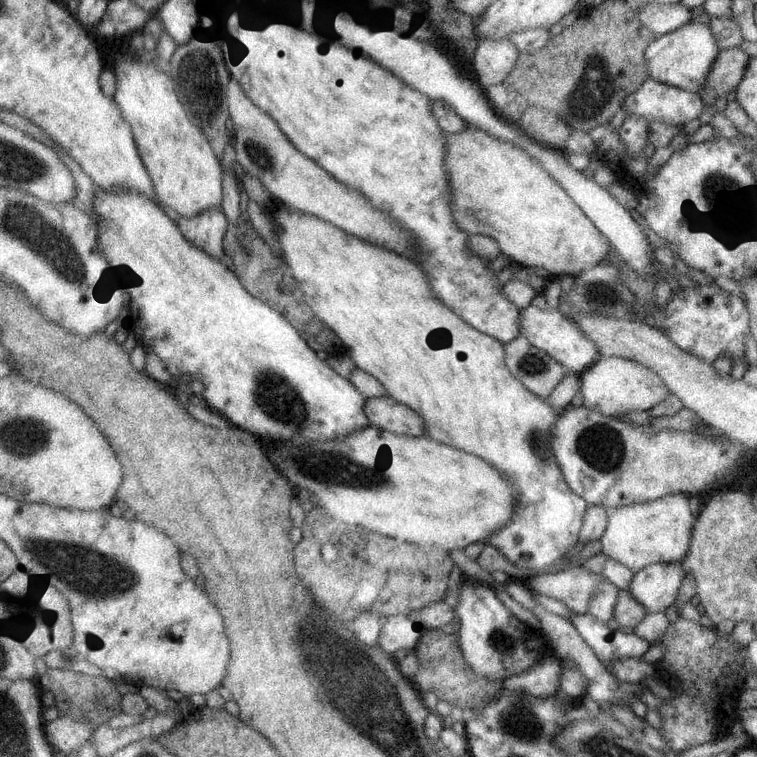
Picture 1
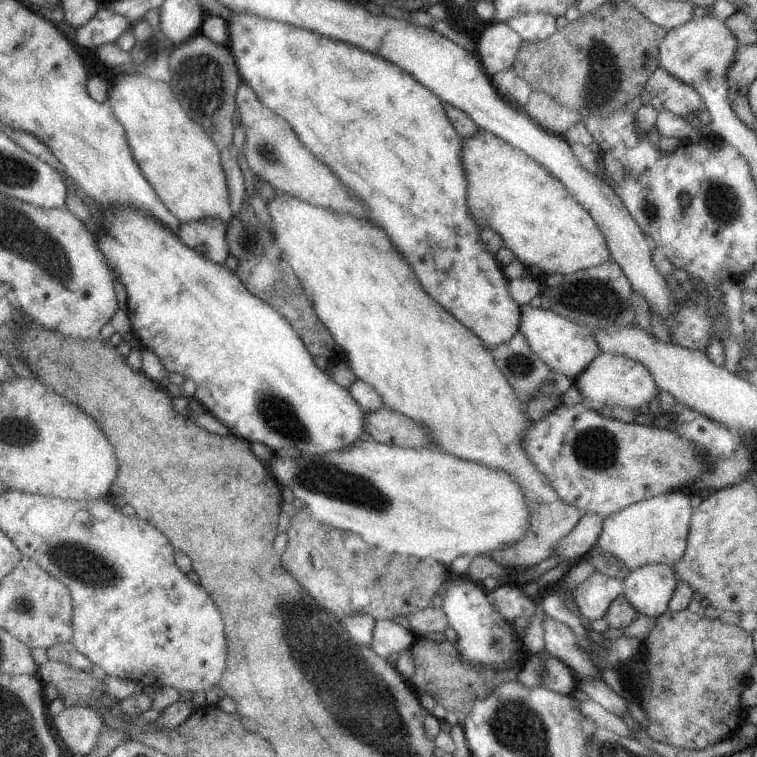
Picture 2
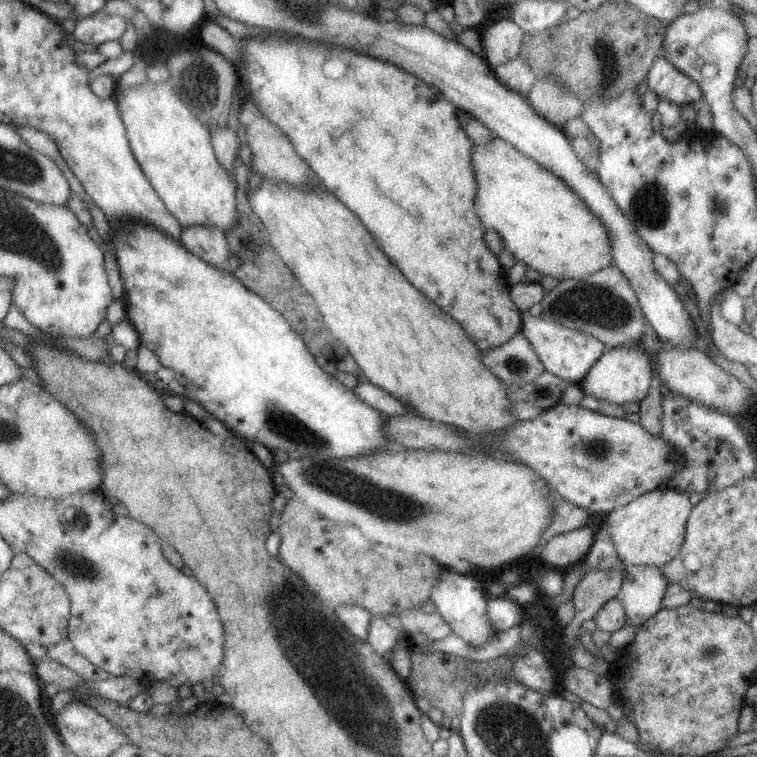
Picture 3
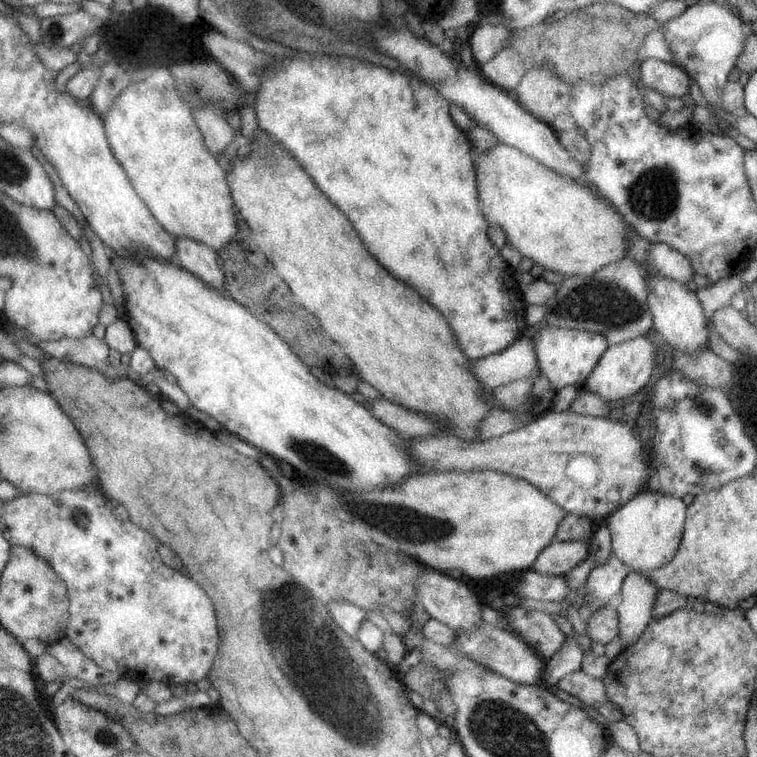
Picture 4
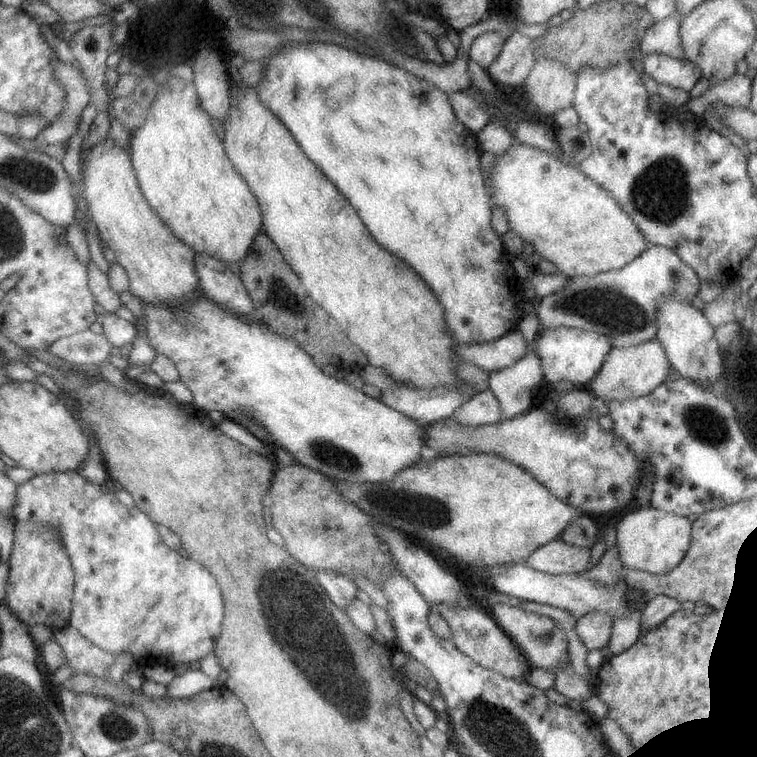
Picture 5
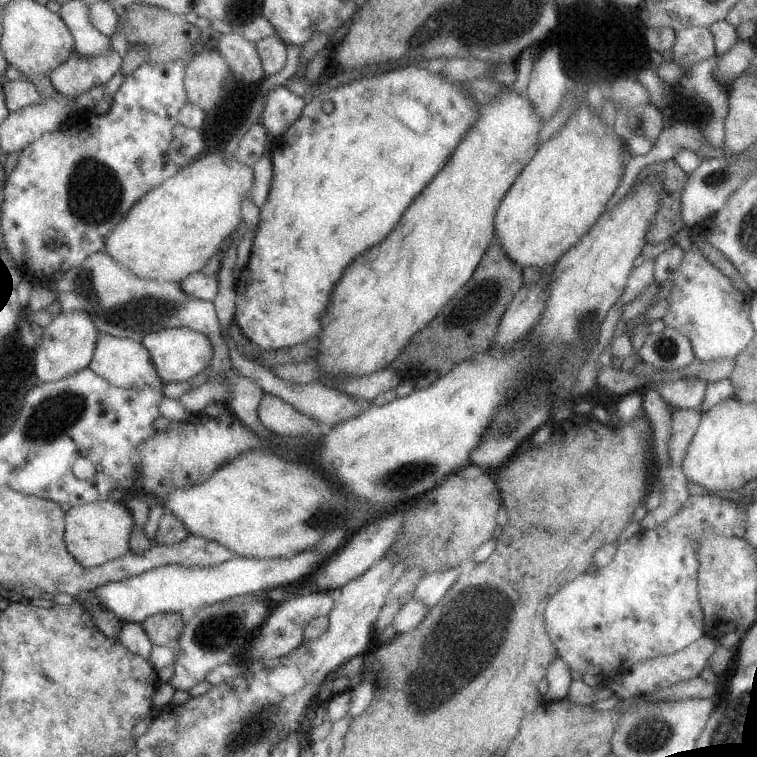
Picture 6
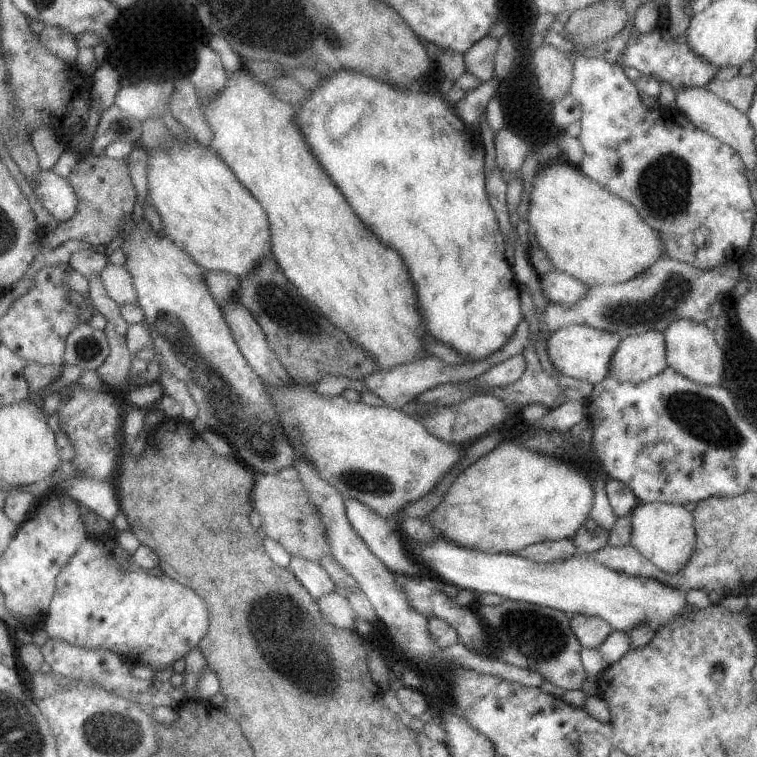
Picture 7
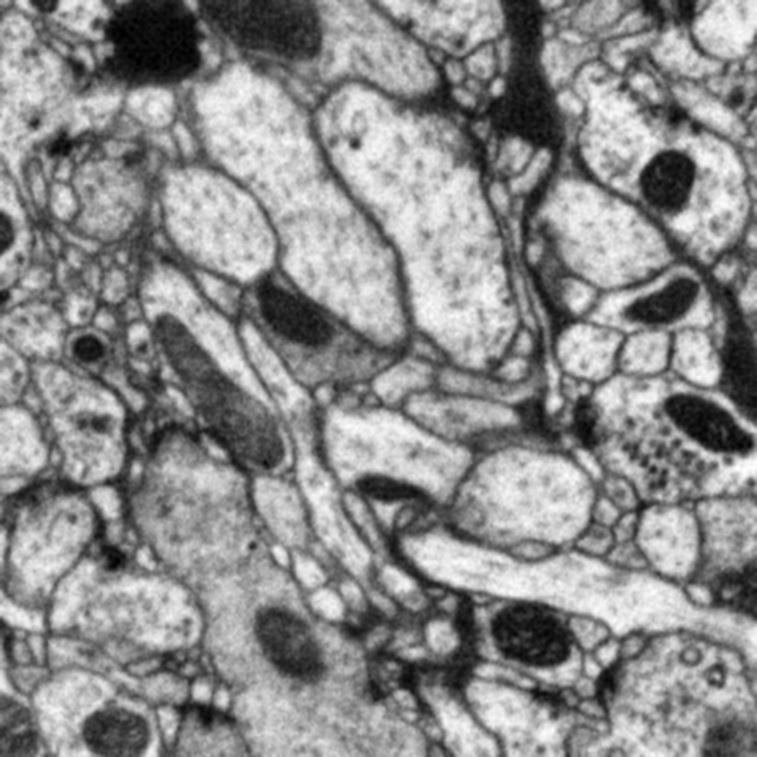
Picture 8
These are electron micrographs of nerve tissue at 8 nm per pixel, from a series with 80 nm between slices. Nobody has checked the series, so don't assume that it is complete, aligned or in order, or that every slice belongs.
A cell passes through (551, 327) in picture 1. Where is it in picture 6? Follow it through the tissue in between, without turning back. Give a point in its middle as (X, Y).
(178, 355)

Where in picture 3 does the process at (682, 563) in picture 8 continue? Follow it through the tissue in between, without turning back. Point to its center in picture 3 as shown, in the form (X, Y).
(651, 531)

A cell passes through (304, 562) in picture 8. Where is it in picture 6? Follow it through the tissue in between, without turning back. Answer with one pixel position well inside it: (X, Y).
(430, 587)

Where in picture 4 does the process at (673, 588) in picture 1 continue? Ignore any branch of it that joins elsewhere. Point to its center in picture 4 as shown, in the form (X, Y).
(638, 594)

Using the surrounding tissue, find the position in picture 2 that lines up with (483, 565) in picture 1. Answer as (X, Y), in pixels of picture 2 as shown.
(478, 572)

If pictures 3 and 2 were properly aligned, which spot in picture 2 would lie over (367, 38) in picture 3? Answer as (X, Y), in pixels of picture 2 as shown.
(369, 37)

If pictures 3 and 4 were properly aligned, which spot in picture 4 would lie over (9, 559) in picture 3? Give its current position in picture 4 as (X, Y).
(12, 557)

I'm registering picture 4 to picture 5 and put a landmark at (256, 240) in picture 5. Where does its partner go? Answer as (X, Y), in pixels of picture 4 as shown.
(240, 241)

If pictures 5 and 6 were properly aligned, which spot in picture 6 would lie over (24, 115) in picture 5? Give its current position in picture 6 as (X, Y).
(750, 115)

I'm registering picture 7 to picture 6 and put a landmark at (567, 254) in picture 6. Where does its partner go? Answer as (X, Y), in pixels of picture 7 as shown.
(189, 254)

